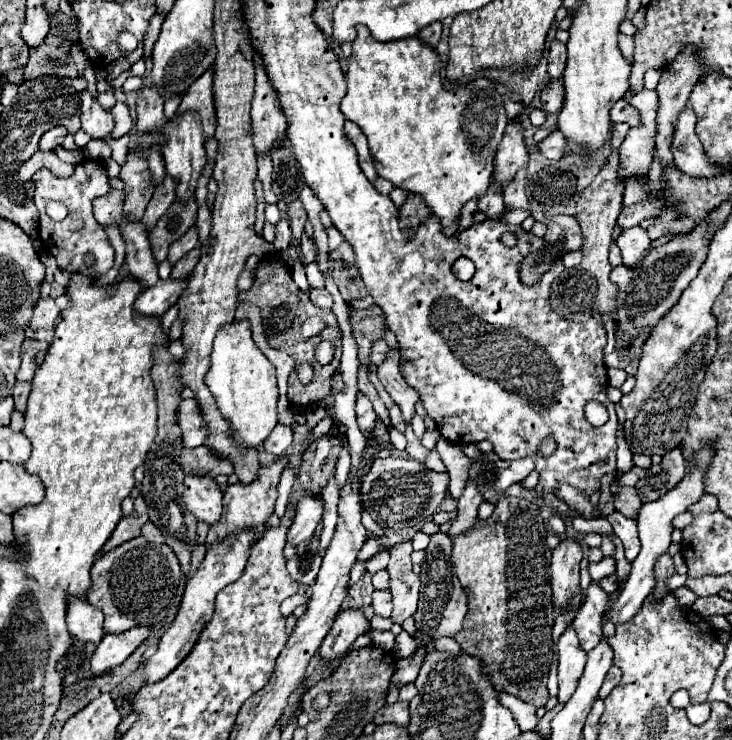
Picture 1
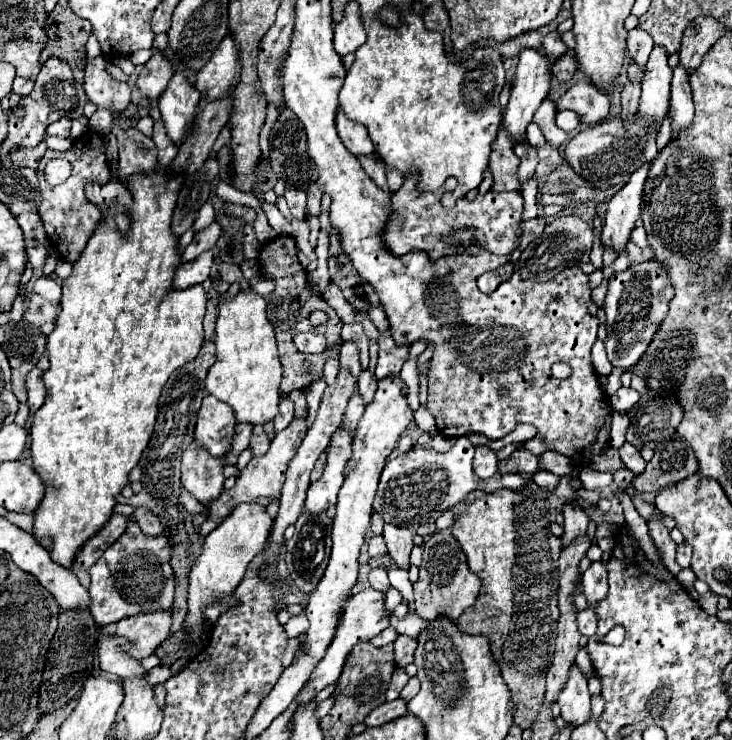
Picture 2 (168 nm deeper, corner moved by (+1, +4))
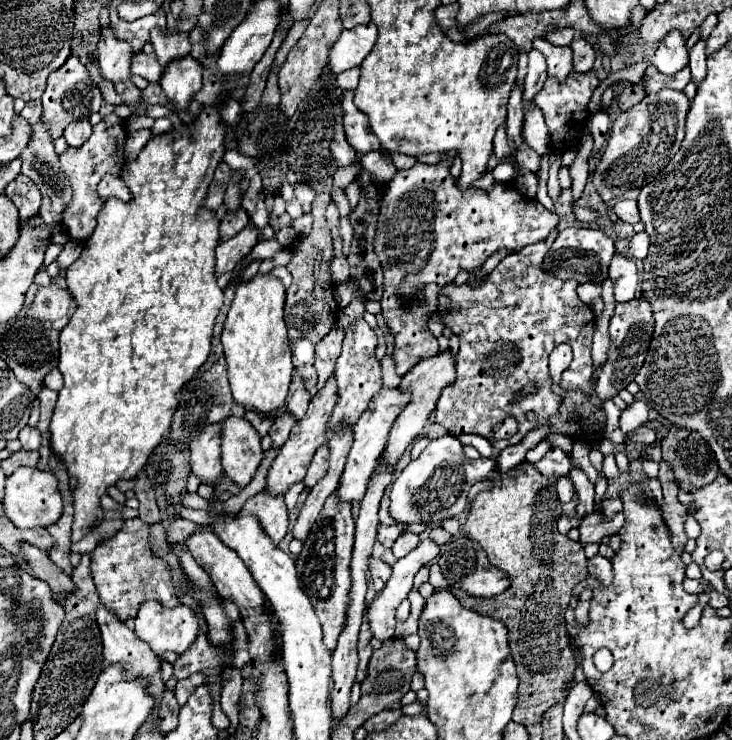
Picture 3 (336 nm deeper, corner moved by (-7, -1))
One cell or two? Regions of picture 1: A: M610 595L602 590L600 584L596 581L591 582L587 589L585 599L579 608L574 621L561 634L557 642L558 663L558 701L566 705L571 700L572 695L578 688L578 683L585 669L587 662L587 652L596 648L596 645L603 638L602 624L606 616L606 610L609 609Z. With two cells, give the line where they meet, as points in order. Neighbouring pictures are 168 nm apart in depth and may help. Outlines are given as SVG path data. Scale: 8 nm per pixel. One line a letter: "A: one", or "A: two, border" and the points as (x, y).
A: two, border (569, 626), (575, 631), (579, 646), (586, 653)

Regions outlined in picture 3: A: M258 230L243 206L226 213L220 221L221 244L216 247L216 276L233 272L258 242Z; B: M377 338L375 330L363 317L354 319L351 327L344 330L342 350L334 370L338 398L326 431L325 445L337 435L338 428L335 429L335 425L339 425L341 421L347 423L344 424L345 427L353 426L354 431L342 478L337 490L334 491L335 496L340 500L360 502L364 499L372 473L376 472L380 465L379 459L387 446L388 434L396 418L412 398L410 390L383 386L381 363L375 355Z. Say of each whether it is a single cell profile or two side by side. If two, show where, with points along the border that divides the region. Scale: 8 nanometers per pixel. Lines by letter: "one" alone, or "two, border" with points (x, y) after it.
A: two, border (249, 221), (240, 231), (221, 242)
B: two, border (382, 385), (371, 397), (369, 403), (354, 423), (354, 426)

